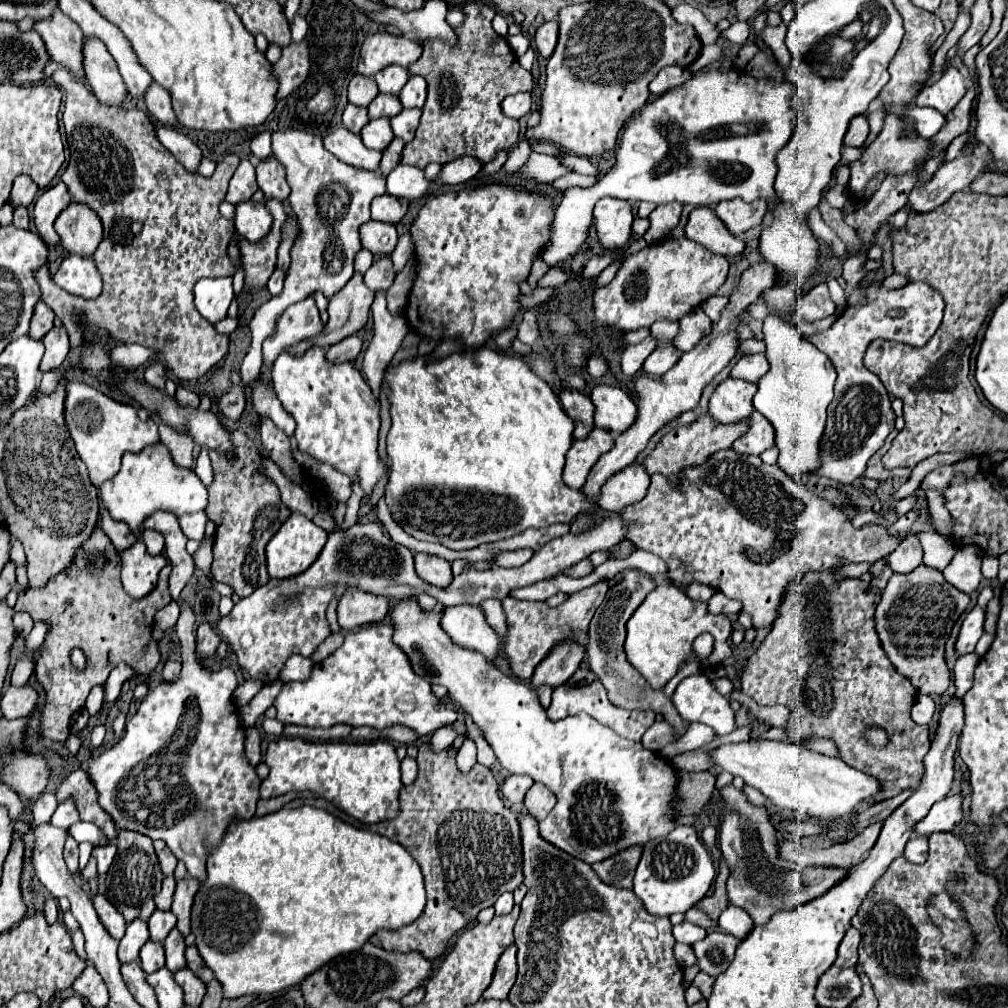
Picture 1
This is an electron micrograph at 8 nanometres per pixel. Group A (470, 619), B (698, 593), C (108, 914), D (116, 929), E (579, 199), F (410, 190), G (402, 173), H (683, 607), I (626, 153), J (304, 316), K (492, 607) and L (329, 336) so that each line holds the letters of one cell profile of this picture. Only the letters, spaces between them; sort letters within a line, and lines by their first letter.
A
B
C D
E I
F G
H
J
K
L

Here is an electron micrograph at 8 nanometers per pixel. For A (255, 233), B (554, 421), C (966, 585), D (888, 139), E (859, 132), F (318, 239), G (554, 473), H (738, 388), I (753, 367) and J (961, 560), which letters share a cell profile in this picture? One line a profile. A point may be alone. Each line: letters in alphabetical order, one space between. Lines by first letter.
A
B G
C J
D
E
F
H
I

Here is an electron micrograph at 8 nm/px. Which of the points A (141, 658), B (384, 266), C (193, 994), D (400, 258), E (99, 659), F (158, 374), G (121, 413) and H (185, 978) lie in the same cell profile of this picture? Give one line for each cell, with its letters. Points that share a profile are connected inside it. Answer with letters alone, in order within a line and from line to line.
A E
B
C H
D
F
G

